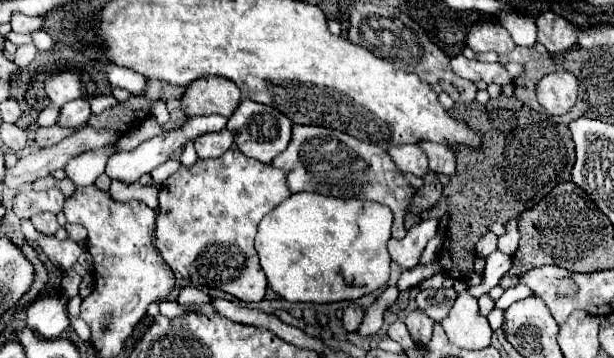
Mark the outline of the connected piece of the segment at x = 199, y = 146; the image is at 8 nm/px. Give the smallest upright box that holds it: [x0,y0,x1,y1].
[193,129,233,159]

